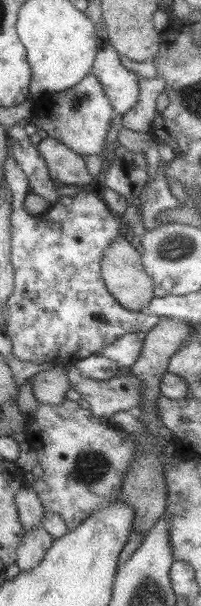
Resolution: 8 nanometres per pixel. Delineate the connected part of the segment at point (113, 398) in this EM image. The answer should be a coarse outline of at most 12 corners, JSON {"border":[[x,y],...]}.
{"border":[[71,364],[70,388],[90,405],[90,414],[109,421],[135,412],[140,383],[130,373],[107,380],[81,377]]}

